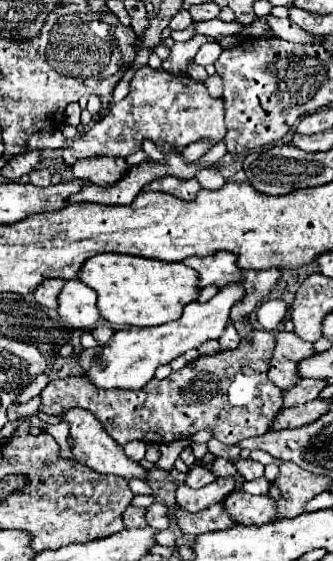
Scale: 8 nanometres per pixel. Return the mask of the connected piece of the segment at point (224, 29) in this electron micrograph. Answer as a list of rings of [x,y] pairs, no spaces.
[[[211,19],[211,21],[205,21],[205,23],[195,23],[197,27],[197,33],[199,35],[207,35],[207,37],[213,37],[213,39],[223,39],[227,35],[237,35],[241,33],[241,29],[245,27],[243,23],[239,21],[231,21],[231,23],[225,23],[221,19]]]

